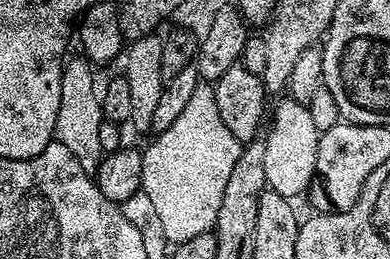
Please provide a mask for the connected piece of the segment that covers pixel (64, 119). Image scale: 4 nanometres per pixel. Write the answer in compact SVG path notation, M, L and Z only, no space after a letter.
M71 56L62 66L60 111L56 111L54 135L64 147L68 147L68 151L72 151L72 155L76 155L76 161L85 173L95 176L104 156L100 147L100 127L105 117L98 87L93 83L93 68L85 56L77 56Z

